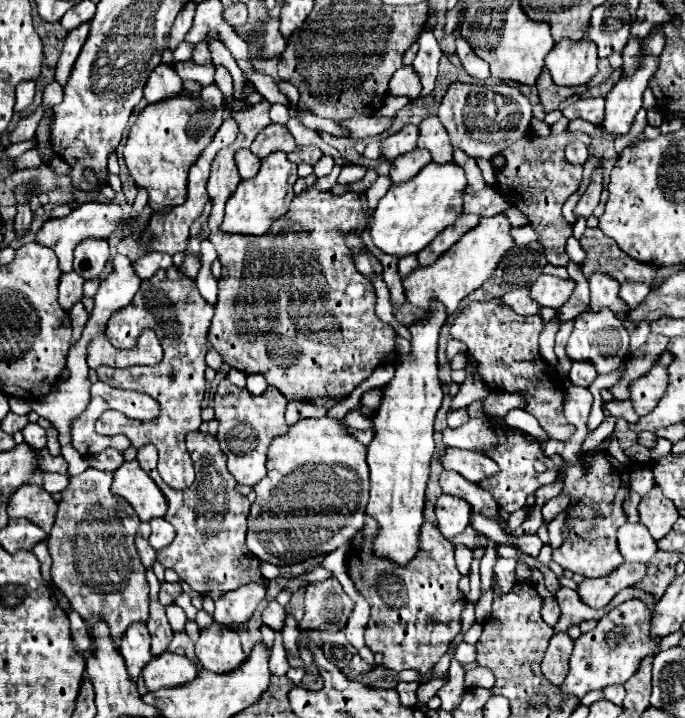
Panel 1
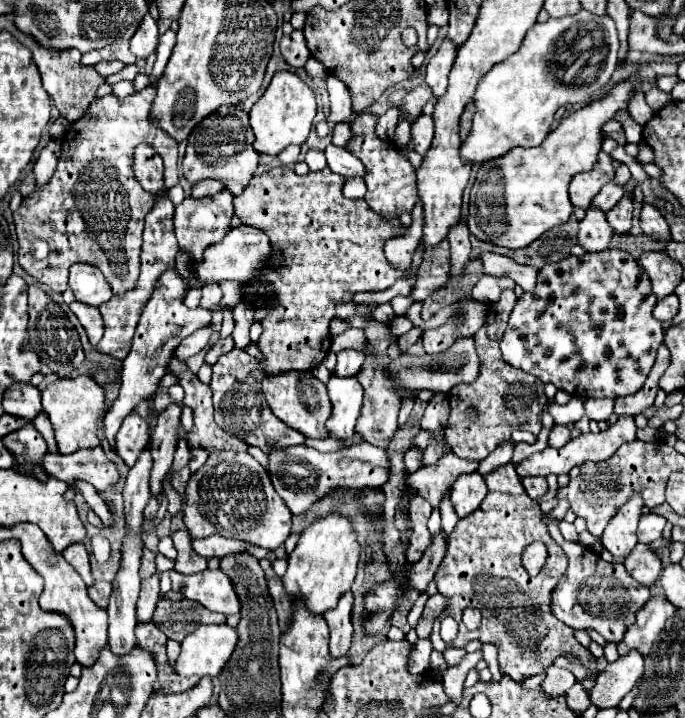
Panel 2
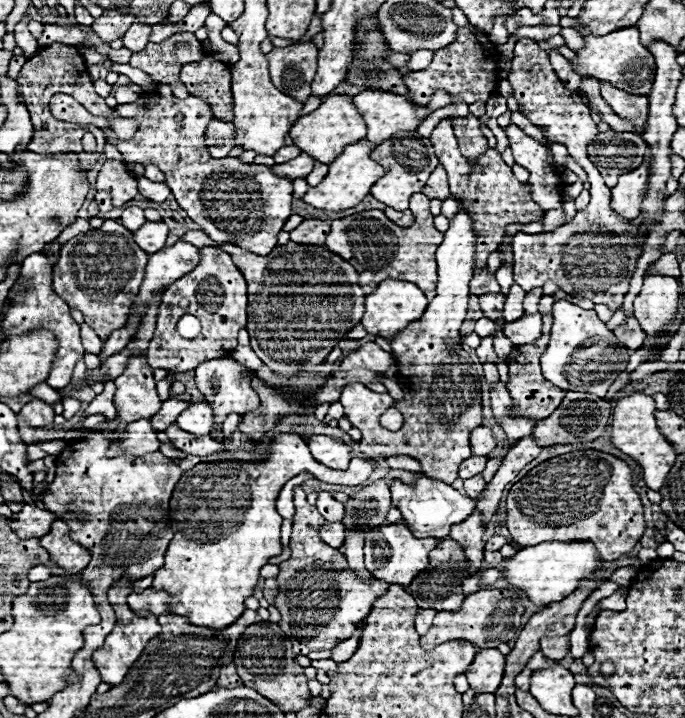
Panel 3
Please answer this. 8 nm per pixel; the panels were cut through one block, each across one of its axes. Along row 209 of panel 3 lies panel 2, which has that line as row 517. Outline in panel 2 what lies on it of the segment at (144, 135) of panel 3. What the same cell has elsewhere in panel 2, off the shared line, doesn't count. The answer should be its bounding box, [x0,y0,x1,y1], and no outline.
[182,452,292,550]

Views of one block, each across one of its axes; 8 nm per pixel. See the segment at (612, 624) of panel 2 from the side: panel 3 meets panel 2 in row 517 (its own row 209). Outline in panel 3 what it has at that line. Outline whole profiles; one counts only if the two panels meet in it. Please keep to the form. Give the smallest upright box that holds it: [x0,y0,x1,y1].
[506,124,562,212]

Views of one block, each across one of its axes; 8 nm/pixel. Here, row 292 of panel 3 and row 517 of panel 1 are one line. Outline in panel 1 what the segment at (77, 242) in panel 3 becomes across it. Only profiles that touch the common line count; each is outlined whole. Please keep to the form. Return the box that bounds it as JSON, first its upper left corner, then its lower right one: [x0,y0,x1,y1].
[48,468,150,642]

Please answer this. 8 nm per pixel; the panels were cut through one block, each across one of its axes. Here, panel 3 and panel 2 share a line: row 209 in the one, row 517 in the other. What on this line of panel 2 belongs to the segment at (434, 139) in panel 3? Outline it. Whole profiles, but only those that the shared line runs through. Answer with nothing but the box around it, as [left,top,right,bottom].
[434,464,598,690]

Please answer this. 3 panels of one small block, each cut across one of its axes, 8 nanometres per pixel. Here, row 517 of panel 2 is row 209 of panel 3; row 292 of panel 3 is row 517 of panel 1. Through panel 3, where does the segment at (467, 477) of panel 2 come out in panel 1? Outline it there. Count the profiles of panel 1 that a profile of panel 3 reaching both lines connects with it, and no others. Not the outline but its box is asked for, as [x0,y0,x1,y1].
[434,494,470,540]

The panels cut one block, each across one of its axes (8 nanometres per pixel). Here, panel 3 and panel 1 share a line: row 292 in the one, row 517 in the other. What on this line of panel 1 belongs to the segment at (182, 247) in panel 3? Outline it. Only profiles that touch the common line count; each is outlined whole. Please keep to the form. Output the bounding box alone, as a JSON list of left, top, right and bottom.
[112,460,168,522]

